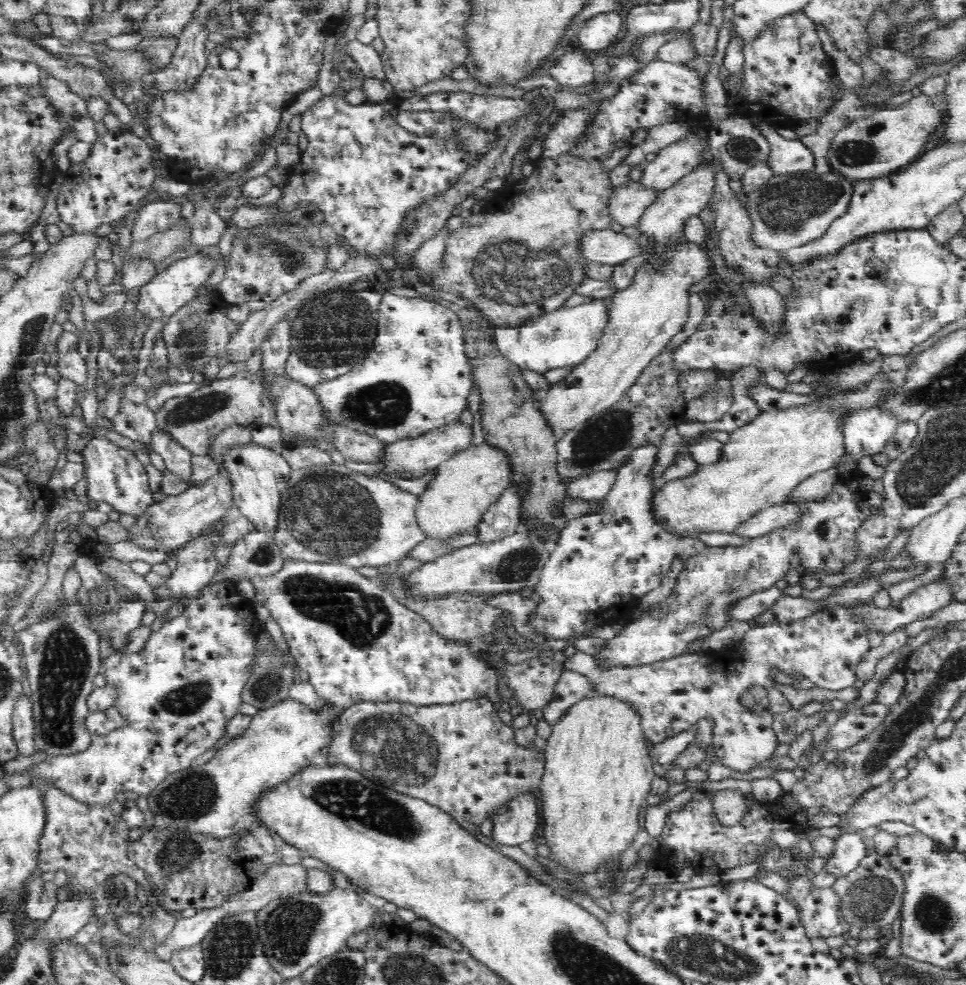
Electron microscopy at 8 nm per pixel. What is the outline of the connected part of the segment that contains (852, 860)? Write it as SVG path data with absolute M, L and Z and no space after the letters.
M842 832L835 838L835 849L824 868L826 872L836 877L843 877L860 866L868 854L866 844L860 835L860 833Z

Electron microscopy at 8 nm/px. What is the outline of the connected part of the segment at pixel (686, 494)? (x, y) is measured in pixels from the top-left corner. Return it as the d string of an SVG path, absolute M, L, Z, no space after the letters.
M884 367L882 373L875 374L863 385L840 389L839 391L820 394L820 398L803 405L794 405L783 409L761 411L761 413L729 436L729 441L722 448L722 460L716 464L701 465L698 474L688 479L672 480L653 494L652 511L656 522L668 524L682 537L694 531L718 531L732 533L733 530L759 510L769 506L780 506L797 485L813 474L828 468L836 468L842 464L847 448L844 440L844 420L857 411L879 407L884 400L896 394L894 380L890 380L892 372Z

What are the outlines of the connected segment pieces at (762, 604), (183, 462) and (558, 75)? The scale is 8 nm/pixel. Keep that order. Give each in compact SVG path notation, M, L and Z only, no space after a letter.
M774 586L769 590L752 594L752 596L742 600L739 604L736 604L730 615L736 621L758 619L760 614L770 610L784 596L787 596L785 590L780 590L780 588Z
M158 429L154 431L151 440L152 448L160 454L166 469L184 482L190 484L192 478L192 456L190 451L182 448L173 438Z
M584 51L564 53L555 66L550 67L550 75L562 88L585 87L595 81L595 68L592 59Z

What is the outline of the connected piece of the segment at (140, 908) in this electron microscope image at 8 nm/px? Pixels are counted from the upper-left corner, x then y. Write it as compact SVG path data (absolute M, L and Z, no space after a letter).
M28 779L29 785L36 785L42 789L46 795L47 823L43 835L39 841L39 853L37 856L37 866L42 872L56 872L63 869L67 872L67 881L70 885L70 894L74 894L80 889L86 889L96 900L95 921L100 921L100 928L96 936L92 936L85 947L96 957L96 963L102 968L109 968L109 960L106 958L103 944L108 940L123 941L131 945L140 945L154 950L164 937L174 928L177 919L171 912L164 910L155 896L154 887L144 875L144 870L138 868L134 861L127 855L128 833L130 827L124 820L118 820L113 810L108 807L92 806L82 804L74 800L71 796L65 795L57 788L48 784L42 784L36 779Z

